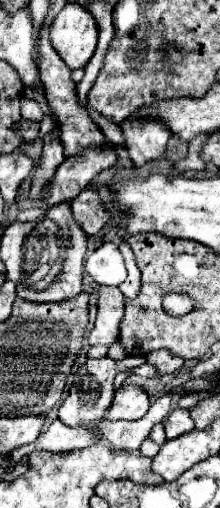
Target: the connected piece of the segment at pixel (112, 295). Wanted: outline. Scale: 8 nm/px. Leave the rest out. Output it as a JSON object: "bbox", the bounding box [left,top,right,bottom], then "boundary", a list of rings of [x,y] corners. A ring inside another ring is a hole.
{"bbox":[88,286,124,344],"boundary":[[[98,286],[98,318],[88,340],[96,344],[114,344],[120,338],[120,324],[124,318],[124,296],[118,288]]]}

